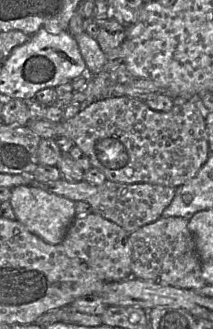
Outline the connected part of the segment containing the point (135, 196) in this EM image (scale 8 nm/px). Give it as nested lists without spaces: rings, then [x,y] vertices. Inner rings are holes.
[[[62,178],[48,182],[33,181],[30,185],[74,202],[85,201],[92,207],[93,213],[116,223],[129,234],[161,218],[163,211],[172,202],[176,191],[175,187],[150,183],[126,184],[106,180],[100,185],[93,185],[84,180],[68,182]]]

